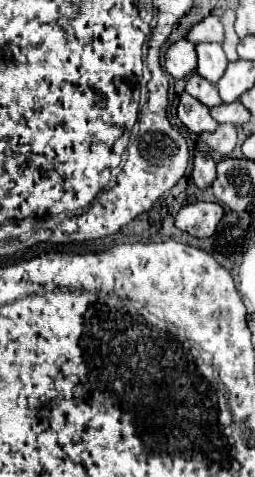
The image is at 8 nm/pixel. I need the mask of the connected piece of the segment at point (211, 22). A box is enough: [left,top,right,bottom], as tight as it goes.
[187,16,223,44]

